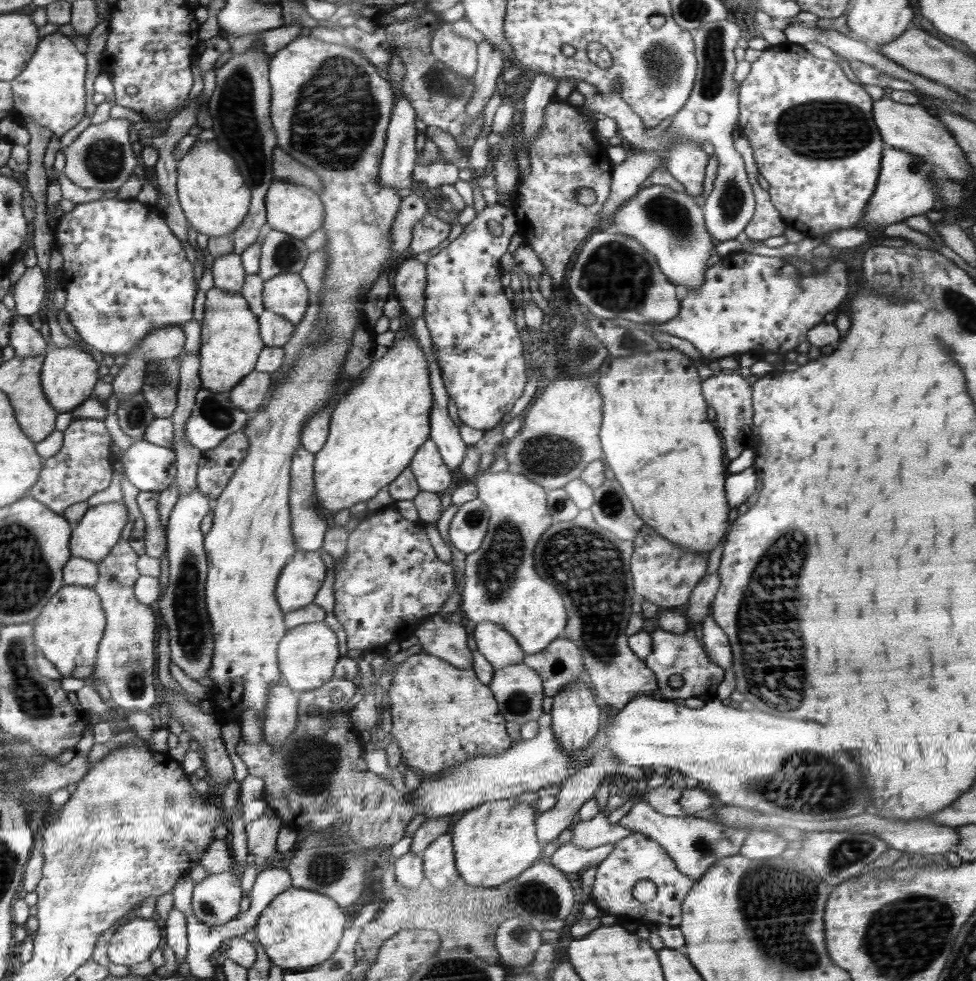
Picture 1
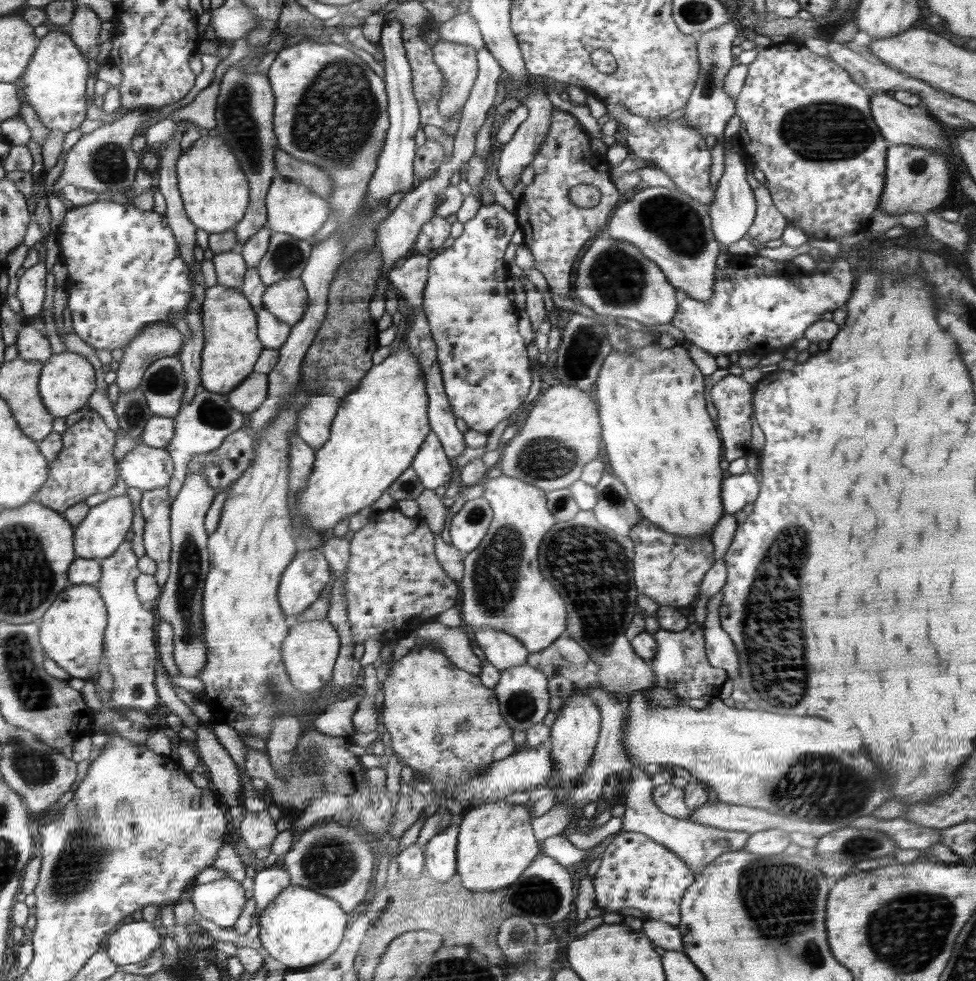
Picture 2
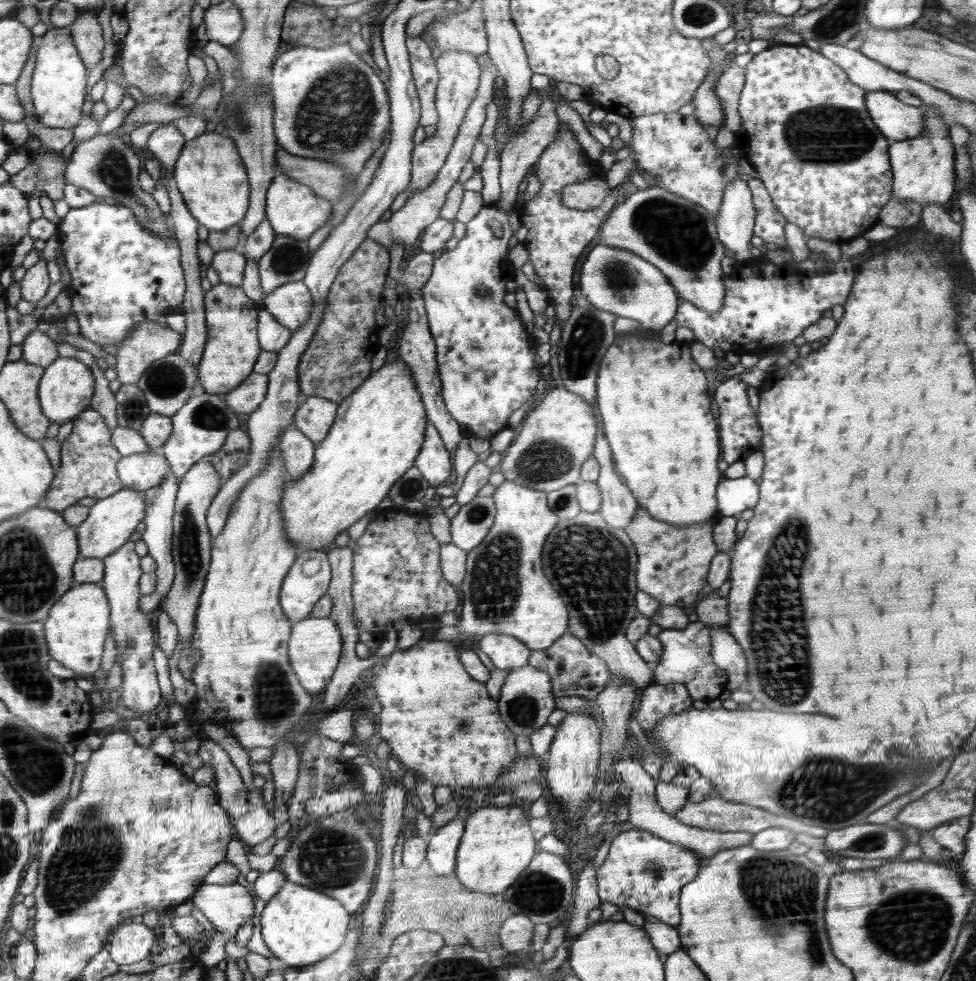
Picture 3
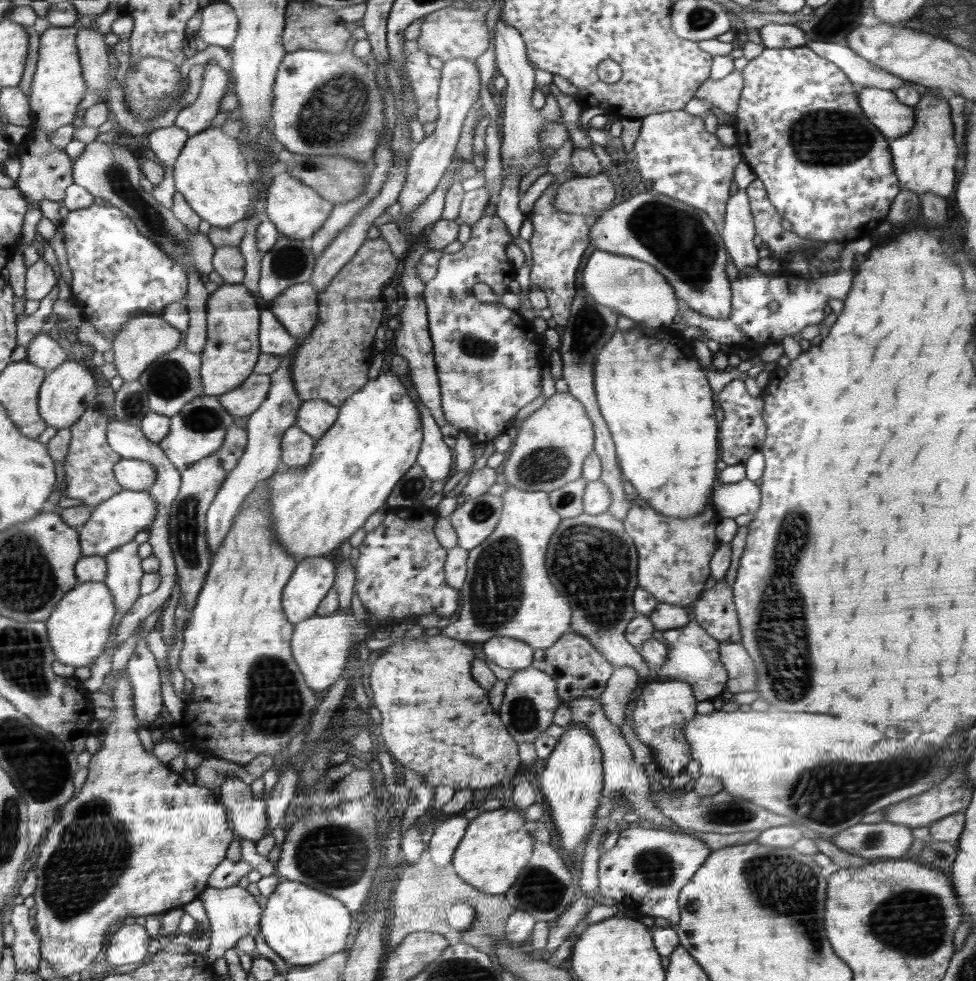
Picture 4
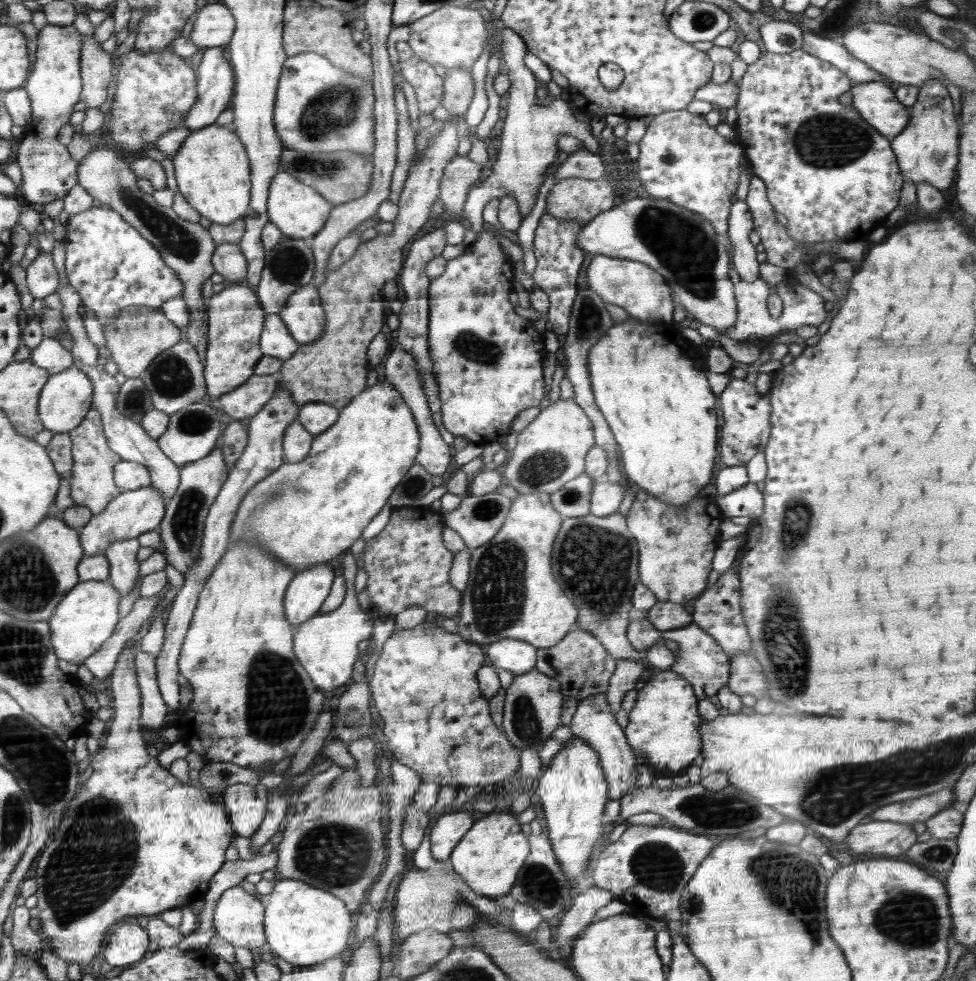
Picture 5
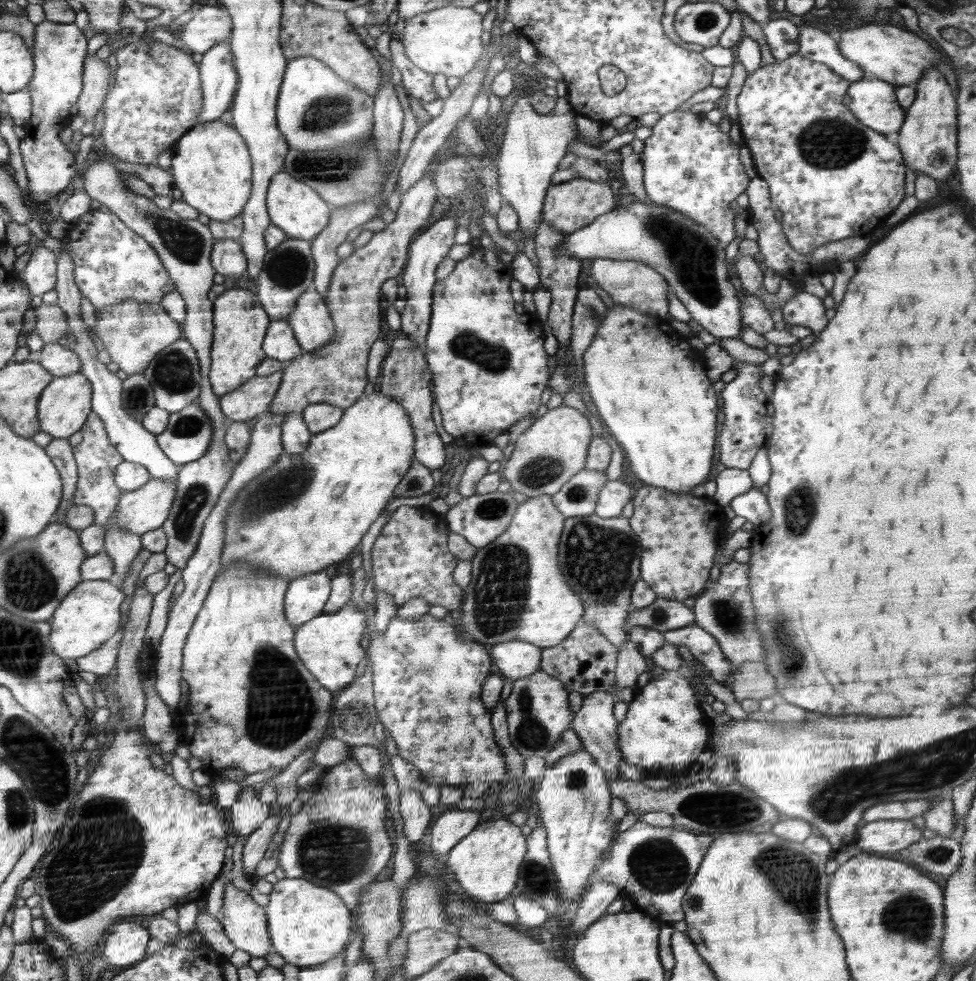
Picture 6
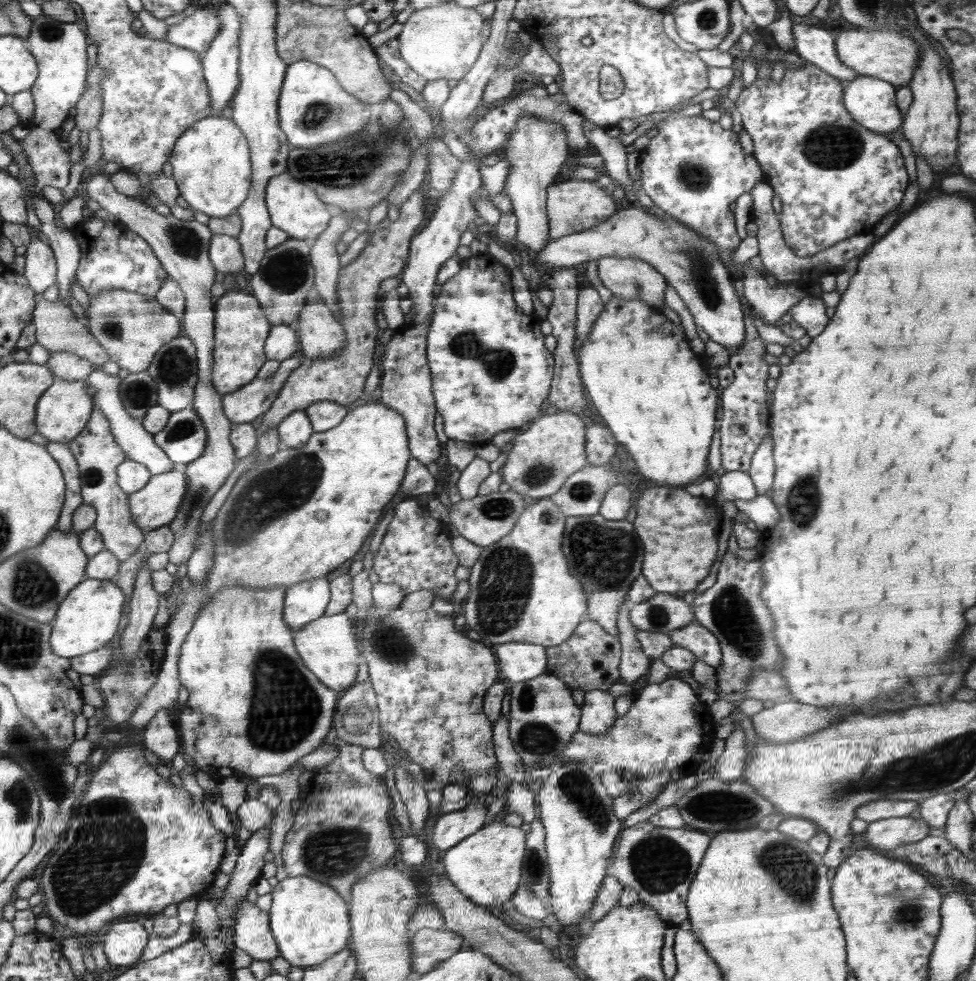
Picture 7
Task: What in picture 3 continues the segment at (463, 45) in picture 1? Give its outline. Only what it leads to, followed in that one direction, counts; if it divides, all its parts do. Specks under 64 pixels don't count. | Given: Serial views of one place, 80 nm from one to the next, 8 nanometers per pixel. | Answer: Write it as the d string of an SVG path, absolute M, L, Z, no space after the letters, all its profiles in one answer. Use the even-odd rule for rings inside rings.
M459 50L441 52L436 64L437 72L440 74L440 86L437 87L436 110L440 114L440 120L435 124L436 134L430 136L430 138L427 137L424 142L415 146L412 151L409 196L422 192L428 184L436 180L449 155L450 149L452 149L452 145L454 145L454 139L458 135L458 127L464 120L466 109L476 98L476 88L478 88L480 81L480 65L476 62L476 56L469 52L460 52Z

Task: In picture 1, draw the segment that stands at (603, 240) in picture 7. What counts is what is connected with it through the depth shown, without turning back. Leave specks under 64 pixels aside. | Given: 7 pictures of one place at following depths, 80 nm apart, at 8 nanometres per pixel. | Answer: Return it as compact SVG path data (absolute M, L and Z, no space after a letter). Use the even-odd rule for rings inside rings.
M642 186L615 214L610 224L613 232L632 236L641 241L650 253L657 257L661 271L674 284L700 288L705 283L706 262L712 256L712 236L708 234L705 214L698 206L690 206L690 196L676 194L668 186Z

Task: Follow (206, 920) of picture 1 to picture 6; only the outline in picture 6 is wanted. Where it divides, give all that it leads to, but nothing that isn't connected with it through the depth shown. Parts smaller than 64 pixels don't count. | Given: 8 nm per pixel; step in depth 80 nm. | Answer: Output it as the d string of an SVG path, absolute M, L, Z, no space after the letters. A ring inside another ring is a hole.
M231 877L223 878L222 881L224 881L223 906L217 918L222 923L223 931L238 950L245 950L253 958L265 958L273 946L265 908L258 905L246 891L234 887Z

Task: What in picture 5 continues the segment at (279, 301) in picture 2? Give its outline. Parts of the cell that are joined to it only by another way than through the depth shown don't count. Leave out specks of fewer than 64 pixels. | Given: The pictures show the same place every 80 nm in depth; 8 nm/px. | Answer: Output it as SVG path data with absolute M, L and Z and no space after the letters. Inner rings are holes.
M313 285L300 287L279 312L300 346L310 345L323 335L327 318L320 292Z

